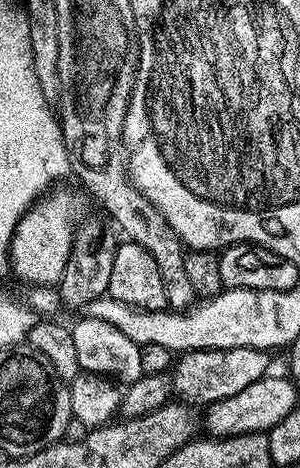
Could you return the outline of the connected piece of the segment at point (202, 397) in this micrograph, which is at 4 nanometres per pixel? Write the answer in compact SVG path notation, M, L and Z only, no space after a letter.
M255 348L184 351L171 367L172 393L176 397L178 394L182 403L207 408L227 396L235 396L235 392L243 392L247 384L255 384L255 380L266 377L270 373L269 358L266 351Z

